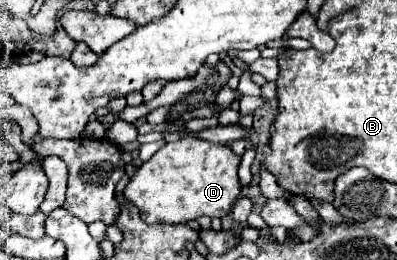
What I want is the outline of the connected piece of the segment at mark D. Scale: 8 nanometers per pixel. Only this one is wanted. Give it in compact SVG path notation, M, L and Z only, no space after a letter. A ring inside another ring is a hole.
M186 136L178 142L168 142L164 144L148 162L144 162L136 176L126 184L124 196L140 210L140 218L148 224L180 224L188 220L196 220L200 216L226 216L230 214L234 202L240 196L240 180L238 180L238 166L240 166L240 156L230 150L226 144L214 144L208 140L200 140L196 136Z

